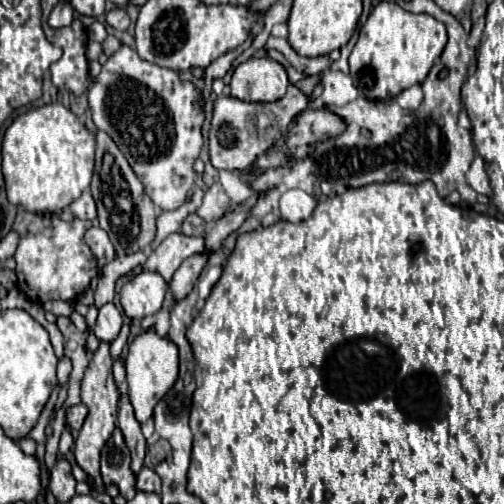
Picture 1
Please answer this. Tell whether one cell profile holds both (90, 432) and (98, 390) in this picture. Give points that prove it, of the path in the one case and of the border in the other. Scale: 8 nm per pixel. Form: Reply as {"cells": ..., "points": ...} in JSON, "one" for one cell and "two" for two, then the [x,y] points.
{"cells":"one","points":[[92,432],[99,412]]}

